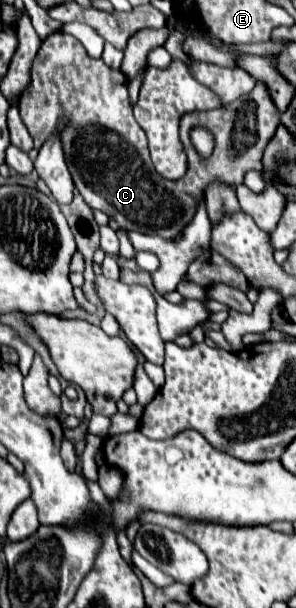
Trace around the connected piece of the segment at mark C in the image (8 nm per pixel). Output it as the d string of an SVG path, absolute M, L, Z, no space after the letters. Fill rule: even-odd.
M64 32L50 34L42 40L32 62L28 90L20 96L18 110L34 138L34 148L40 148L56 134L60 118L68 118L60 142L64 142L72 180L90 208L106 212L126 230L140 230L168 240L176 238L192 222L200 194L212 180L242 184L244 172L262 170L262 150L280 124L280 110L276 110L264 82L258 82L250 94L240 96L228 106L184 114L180 118L180 140L188 154L188 172L180 180L166 180L156 174L150 162L146 134L136 126L124 74L106 66L104 60L88 56L80 40ZM196 124L214 132L216 148L210 160L202 160L190 142L188 132Z

